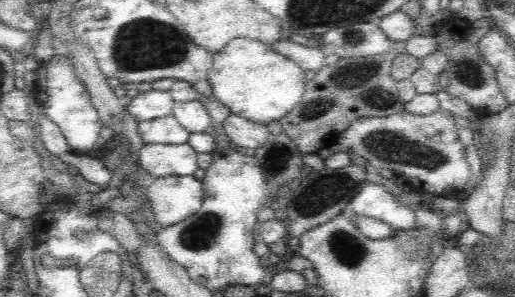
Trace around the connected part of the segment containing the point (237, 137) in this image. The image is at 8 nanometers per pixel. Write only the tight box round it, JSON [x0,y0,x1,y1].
[222,114,269,149]

